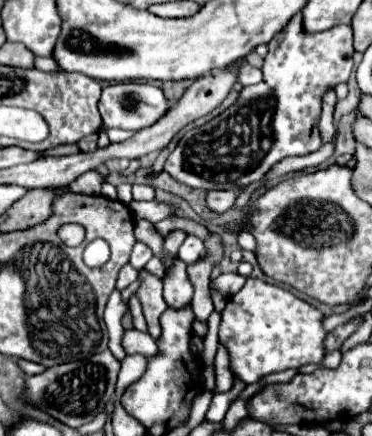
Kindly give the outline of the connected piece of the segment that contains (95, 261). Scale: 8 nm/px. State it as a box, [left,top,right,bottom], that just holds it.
[84,239,110,267]

